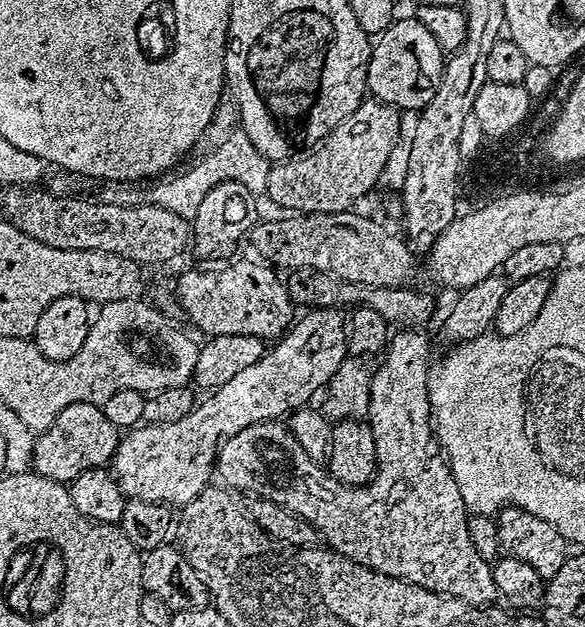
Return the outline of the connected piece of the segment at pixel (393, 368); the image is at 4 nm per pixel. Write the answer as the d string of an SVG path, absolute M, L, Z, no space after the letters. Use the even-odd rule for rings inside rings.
M408 326L398 332L400 333L397 336L395 333L389 339L380 369L376 373L373 371L370 376L370 388L374 393L374 412L376 408L374 431L378 465L371 482L357 486L344 484L338 478L334 478L328 473L327 467L320 467L311 460L310 454L302 450L291 427L280 420L263 420L246 426L246 430L232 437L230 452L234 450L236 458L240 458L242 448L242 454L250 454L254 460L266 460L270 464L290 462L290 466L297 466L296 475L305 474L308 494L311 494L306 500L305 517L316 527L317 533L323 539L325 536L329 540L325 541L346 558L387 576L408 580L411 584L430 589L431 592L457 596L458 599L471 604L491 605L495 601L492 599L497 599L498 596L492 577L493 565L482 558L477 546L474 546L473 539L470 538L470 531L467 530L469 509L465 507L460 487L452 473L451 463L436 438L430 399L432 344L424 330Z

